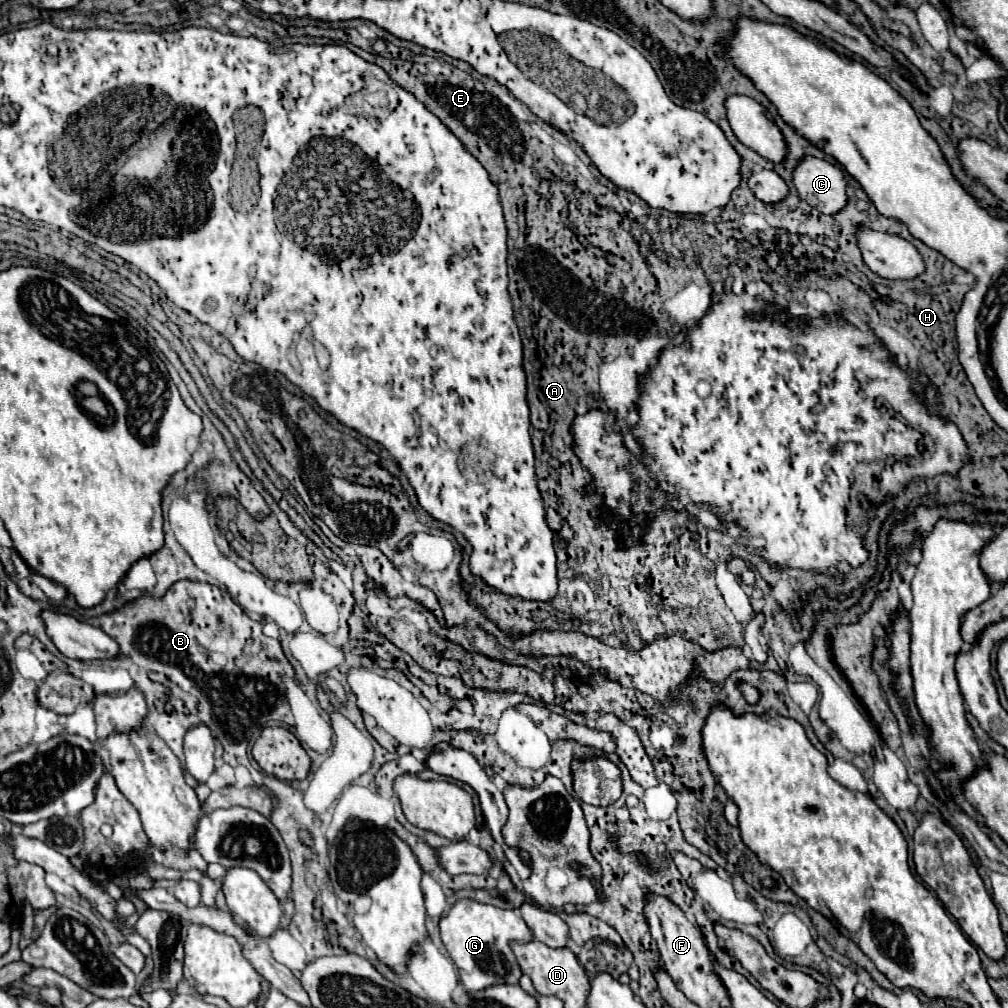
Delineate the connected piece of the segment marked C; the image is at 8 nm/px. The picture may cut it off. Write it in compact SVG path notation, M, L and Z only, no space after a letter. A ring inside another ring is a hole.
M803 156L793 168L793 184L799 192L799 198L819 208L823 214L839 212L847 204L847 184L843 172L813 156Z

